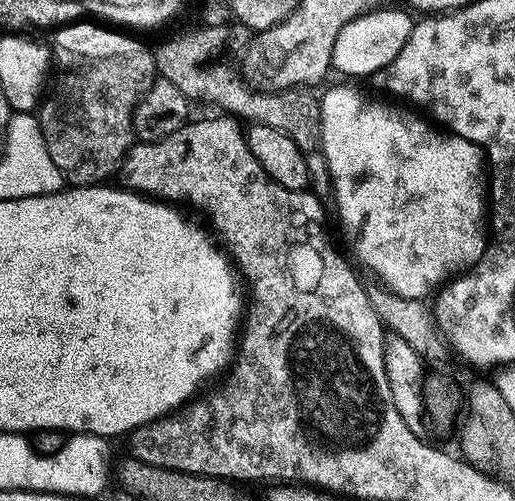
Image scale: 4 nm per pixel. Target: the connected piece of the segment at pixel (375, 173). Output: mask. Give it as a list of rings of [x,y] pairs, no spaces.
[[[333,88],[321,101],[321,147],[329,173],[333,179],[333,196],[337,200],[337,212],[341,215],[341,224],[353,243],[353,252],[357,260],[369,272],[374,272],[376,279],[408,300],[424,301],[425,296],[432,297],[450,278],[472,269],[483,258],[487,247],[487,160],[478,144],[473,144],[461,136],[454,136],[440,127],[434,126],[428,119],[422,118],[416,111],[405,106],[393,104],[372,104],[357,88]]]

